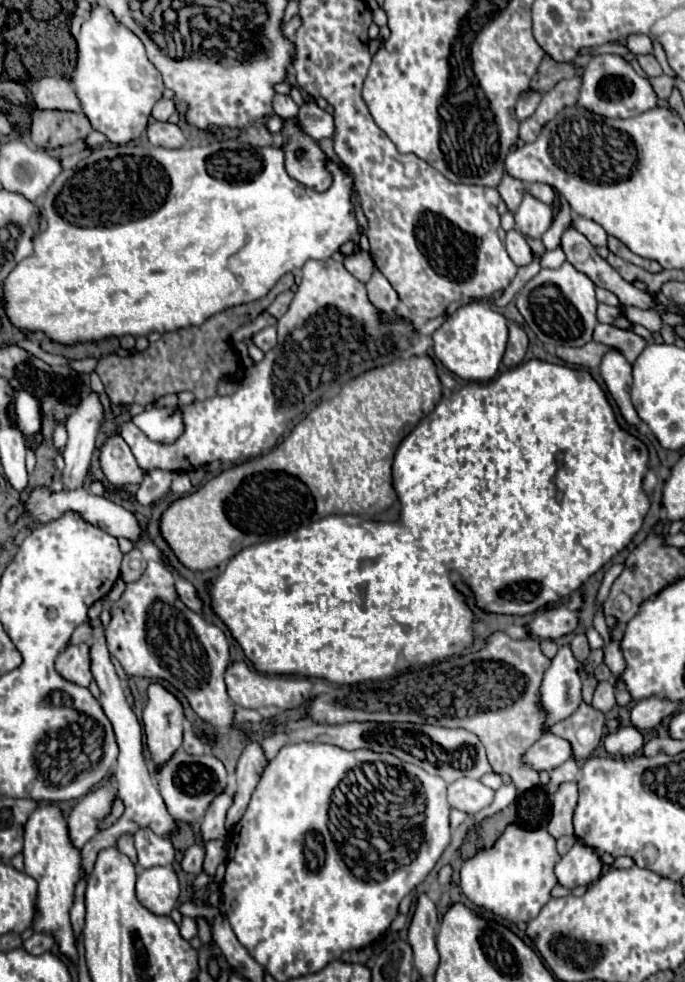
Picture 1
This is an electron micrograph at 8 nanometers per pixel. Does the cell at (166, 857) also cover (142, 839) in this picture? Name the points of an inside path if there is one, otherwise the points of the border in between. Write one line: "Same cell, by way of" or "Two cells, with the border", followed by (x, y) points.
Same cell, by way of (169, 854), (152, 837)

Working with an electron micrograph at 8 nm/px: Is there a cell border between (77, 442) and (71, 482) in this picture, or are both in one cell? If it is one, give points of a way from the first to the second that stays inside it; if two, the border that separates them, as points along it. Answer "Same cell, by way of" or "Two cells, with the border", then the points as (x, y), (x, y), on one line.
Same cell, by way of (74, 459), (78, 471)

